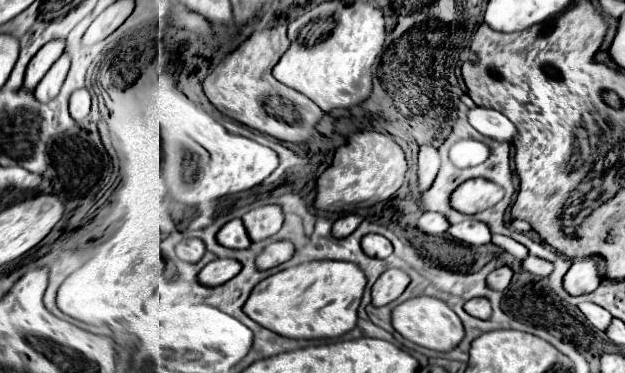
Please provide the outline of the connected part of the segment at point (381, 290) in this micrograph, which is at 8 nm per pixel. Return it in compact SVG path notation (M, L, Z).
M389 269L387 273L381 275L381 279L375 281L371 295L373 295L373 305L375 307L383 307L393 303L395 299L399 299L403 295L403 291L407 289L407 285L411 283L409 275L401 269Z

